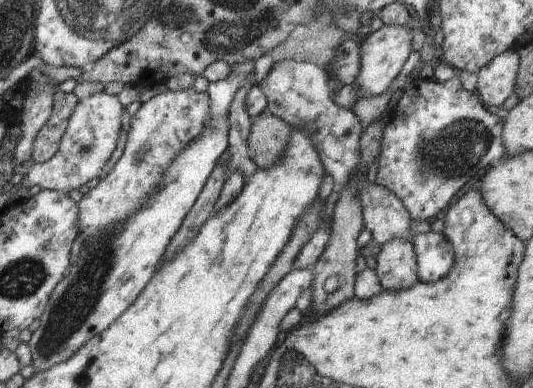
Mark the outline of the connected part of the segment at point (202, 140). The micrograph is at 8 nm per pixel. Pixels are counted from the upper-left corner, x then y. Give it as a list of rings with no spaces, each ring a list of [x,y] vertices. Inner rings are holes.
[[[255,61],[232,67],[231,73],[218,82],[209,82],[207,93],[210,97],[210,112],[212,113],[212,125],[189,144],[164,174],[162,183],[155,194],[148,196],[145,205],[134,214],[115,226],[106,228],[93,240],[83,245],[77,261],[70,265],[63,279],[52,291],[43,315],[39,318],[39,327],[32,332],[28,346],[31,352],[32,363],[37,372],[44,372],[54,365],[68,360],[76,351],[79,351],[92,337],[103,333],[118,317],[121,317],[139,297],[145,286],[151,281],[153,274],[158,269],[158,261],[169,245],[174,233],[177,233],[182,219],[189,213],[195,200],[213,168],[217,165],[217,158],[228,149],[228,133],[230,131],[229,106],[235,97],[235,92],[242,86],[242,81],[249,75],[255,74]]]

